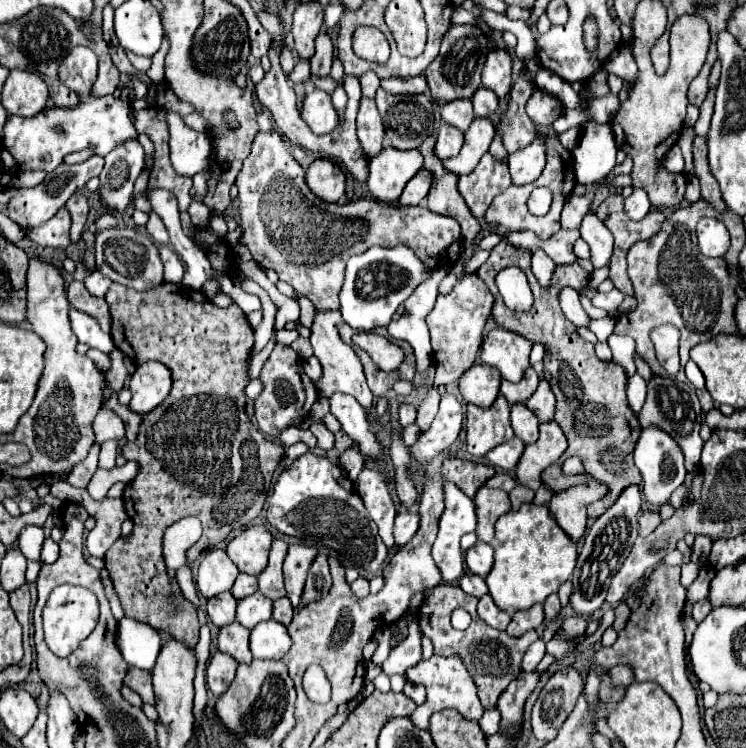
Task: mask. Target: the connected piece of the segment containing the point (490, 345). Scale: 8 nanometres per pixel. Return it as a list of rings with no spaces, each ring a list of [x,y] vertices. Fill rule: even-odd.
[[[494,329],[488,333],[488,337],[484,339],[482,343],[482,361],[490,367],[496,367],[500,371],[500,375],[512,383],[520,381],[520,377],[524,375],[524,371],[530,367],[530,361],[528,361],[528,355],[530,355],[530,349],[532,349],[532,343],[512,331],[506,331],[506,329]]]

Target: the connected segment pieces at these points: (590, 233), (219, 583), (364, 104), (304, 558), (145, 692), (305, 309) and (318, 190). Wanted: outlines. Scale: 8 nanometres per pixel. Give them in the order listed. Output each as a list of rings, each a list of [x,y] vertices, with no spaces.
[[[588,213],[580,225],[580,233],[582,233],[582,239],[590,245],[594,269],[608,265],[612,257],[614,239],[612,239],[612,233],[606,229],[606,225],[600,219],[596,219],[596,215]]]
[[[212,549],[210,553],[206,553],[198,569],[200,595],[210,599],[210,597],[216,597],[218,593],[230,591],[238,573],[240,573],[238,567],[230,561],[224,549]]]
[[[362,97],[360,107],[358,107],[358,139],[362,143],[362,149],[366,151],[368,157],[374,157],[376,153],[382,151],[382,141],[384,141],[384,125],[380,121],[380,113],[376,109],[374,99]]]
[[[290,545],[286,561],[284,561],[284,579],[286,579],[286,597],[292,601],[292,605],[298,609],[300,607],[300,595],[304,589],[304,579],[306,573],[316,559],[318,549],[310,545]]]
[[[130,667],[126,677],[124,677],[124,683],[134,689],[144,703],[150,703],[154,705],[156,699],[154,699],[154,693],[152,693],[152,677],[150,677],[150,671],[142,671],[142,669],[136,669],[136,667]]]
[[[298,297],[298,303],[300,303],[300,323],[304,327],[310,327],[316,315],[316,307],[306,297]]]
[[[316,159],[306,169],[306,183],[310,185],[312,193],[322,201],[338,203],[338,199],[344,195],[346,177],[340,167],[334,165],[330,159]]]

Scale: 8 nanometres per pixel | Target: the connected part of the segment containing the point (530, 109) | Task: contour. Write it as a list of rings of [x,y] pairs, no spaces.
[[[534,89],[532,97],[526,103],[526,113],[538,127],[550,127],[562,115],[562,105],[556,101],[556,97]]]

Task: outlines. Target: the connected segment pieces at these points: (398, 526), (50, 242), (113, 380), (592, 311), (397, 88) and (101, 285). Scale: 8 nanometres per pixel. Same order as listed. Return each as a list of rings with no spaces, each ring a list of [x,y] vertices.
[[[402,511],[396,515],[396,523],[394,523],[394,543],[406,545],[412,535],[418,531],[418,513],[416,511]]]
[[[65,207],[61,208],[42,229],[26,229],[26,237],[42,247],[66,249],[71,244],[69,230],[71,217]]]
[[[114,348],[110,353],[111,368],[107,374],[106,381],[112,390],[118,393],[124,388],[129,377],[129,371],[124,365],[125,354],[118,348]]]
[[[584,294],[580,295],[580,303],[582,303],[582,307],[591,318],[600,319],[607,316],[606,311],[592,307],[592,305],[590,305],[590,299],[588,299]]]
[[[416,75],[416,77],[382,79],[380,87],[386,89],[388,93],[424,93],[428,85],[424,81],[424,75]]]
[[[92,271],[86,279],[84,279],[84,285],[86,285],[86,289],[94,295],[94,297],[104,297],[106,295],[106,291],[108,291],[108,287],[110,287],[110,279],[108,277],[104,277],[100,271]]]

